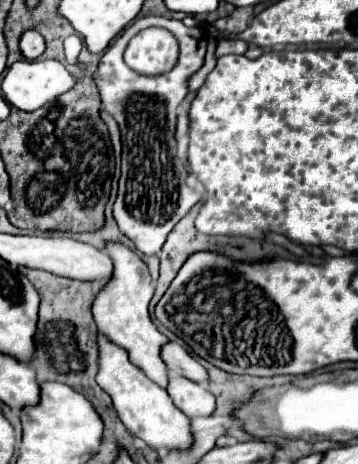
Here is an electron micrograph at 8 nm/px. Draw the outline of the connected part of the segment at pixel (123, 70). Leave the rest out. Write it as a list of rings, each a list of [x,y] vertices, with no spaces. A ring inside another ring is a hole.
[[[147,16],[147,18],[137,18],[131,26],[125,28],[125,32],[117,38],[117,42],[103,54],[97,72],[93,74],[99,92],[101,92],[101,102],[103,108],[117,120],[119,128],[121,128],[121,140],[123,140],[123,162],[121,162],[121,180],[119,180],[119,194],[117,200],[113,204],[113,216],[121,228],[121,232],[131,238],[137,246],[137,250],[141,250],[143,254],[159,254],[159,250],[163,248],[169,232],[173,230],[173,226],[201,200],[201,192],[199,190],[191,190],[185,184],[183,178],[183,170],[175,168],[175,154],[177,154],[177,140],[175,140],[175,124],[177,124],[177,106],[183,102],[183,98],[187,96],[189,88],[189,78],[203,66],[205,60],[205,52],[207,52],[207,34],[201,28],[187,28],[181,20],[169,20],[169,18],[161,18],[161,16]],[[151,26],[159,26],[169,30],[177,42],[179,42],[179,58],[177,64],[165,72],[159,74],[155,78],[139,74],[135,70],[131,70],[125,60],[123,60],[123,52],[129,44],[129,40]]]

